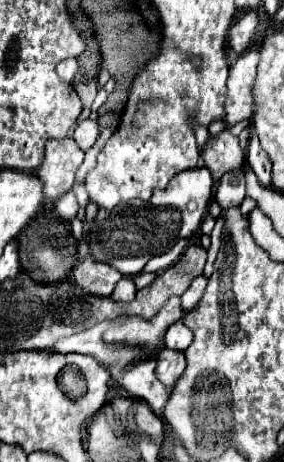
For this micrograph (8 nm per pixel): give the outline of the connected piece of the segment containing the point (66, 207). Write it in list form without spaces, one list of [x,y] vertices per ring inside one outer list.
[[[69,192],[67,196],[63,196],[61,200],[57,200],[55,204],[55,212],[57,216],[61,216],[63,220],[71,222],[75,216],[77,216],[77,210],[79,210],[79,204],[77,204],[77,198],[73,192]]]

